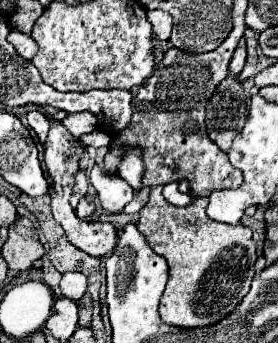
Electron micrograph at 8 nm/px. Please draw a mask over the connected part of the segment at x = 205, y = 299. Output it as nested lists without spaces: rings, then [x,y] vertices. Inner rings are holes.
[[[156,185],[150,189],[150,199],[146,207],[140,211],[140,221],[136,225],[148,241],[148,245],[152,247],[152,251],[162,255],[168,263],[170,277],[160,299],[160,317],[164,323],[174,327],[204,327],[218,323],[220,319],[224,319],[224,315],[232,313],[240,299],[244,299],[244,295],[250,291],[250,281],[254,277],[256,263],[256,243],[252,241],[252,229],[244,225],[228,225],[208,219],[206,197],[186,207],[176,207],[164,199],[162,190],[163,185]]]

